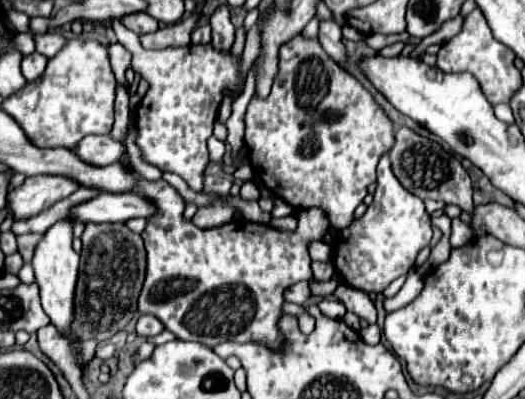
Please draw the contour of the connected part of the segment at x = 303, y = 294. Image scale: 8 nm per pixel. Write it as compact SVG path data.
M296 282L290 288L286 288L284 292L284 300L286 302L294 302L294 304L304 304L310 298L310 288L308 282Z

